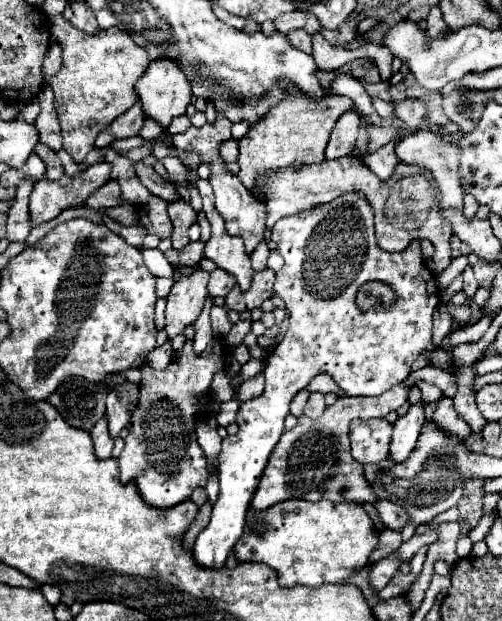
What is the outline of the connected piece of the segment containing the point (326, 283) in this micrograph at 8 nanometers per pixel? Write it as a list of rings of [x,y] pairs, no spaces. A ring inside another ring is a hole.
[[[348,192],[328,204],[318,204],[308,210],[302,210],[292,216],[280,218],[272,228],[272,242],[284,256],[284,266],[276,274],[274,292],[284,300],[286,310],[290,310],[290,328],[286,330],[284,340],[276,350],[266,358],[266,386],[258,398],[246,400],[240,404],[236,424],[238,434],[226,436],[222,442],[222,452],[218,456],[220,472],[220,494],[212,504],[210,524],[198,534],[194,542],[194,558],[200,566],[222,568],[226,556],[238,542],[244,530],[246,512],[262,478],[262,472],[268,464],[268,458],[284,434],[284,420],[288,416],[288,406],[298,390],[306,388],[316,374],[328,374],[334,382],[346,392],[346,396],[380,396],[388,388],[400,384],[410,374],[412,362],[426,350],[432,340],[432,314],[440,304],[438,286],[434,274],[422,264],[420,242],[412,240],[402,252],[386,252],[376,244],[374,232],[374,208],[366,196],[358,192]],[[366,280],[386,280],[394,288],[398,302],[392,308],[376,308],[360,312],[354,298],[356,290]]]

